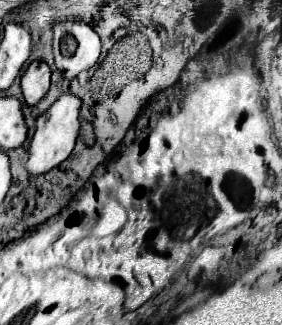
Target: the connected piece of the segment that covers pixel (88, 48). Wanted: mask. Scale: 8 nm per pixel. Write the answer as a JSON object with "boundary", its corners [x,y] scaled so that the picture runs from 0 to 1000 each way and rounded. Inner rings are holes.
{"boundary":[[[241,62],[227,74],[191,80],[199,209],[241,246],[277,240],[284,222],[298,222],[340,197],[340,185],[355,172],[355,142],[362,142],[362,129],[319,74],[298,74],[277,62]],[[234,117],[255,117],[270,135],[248,166],[234,166],[234,142],[227,142]]]}

